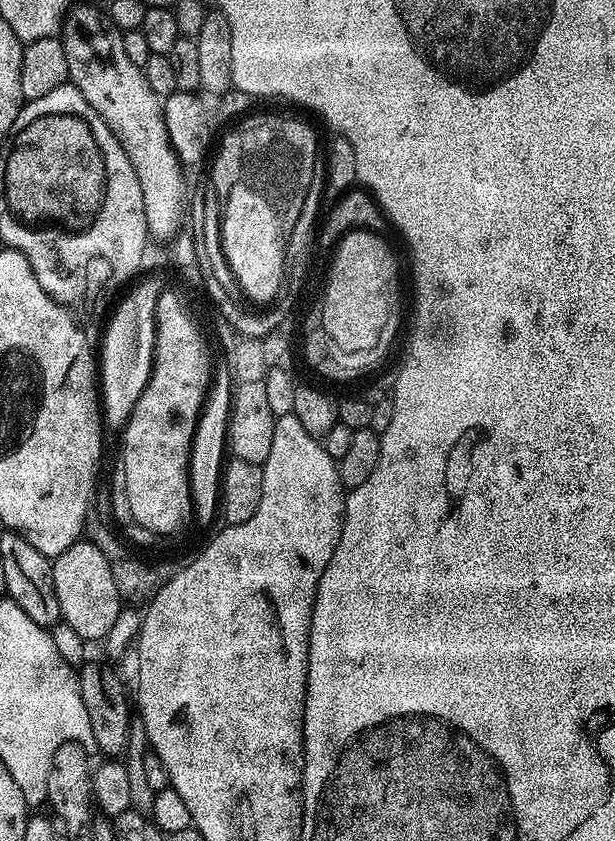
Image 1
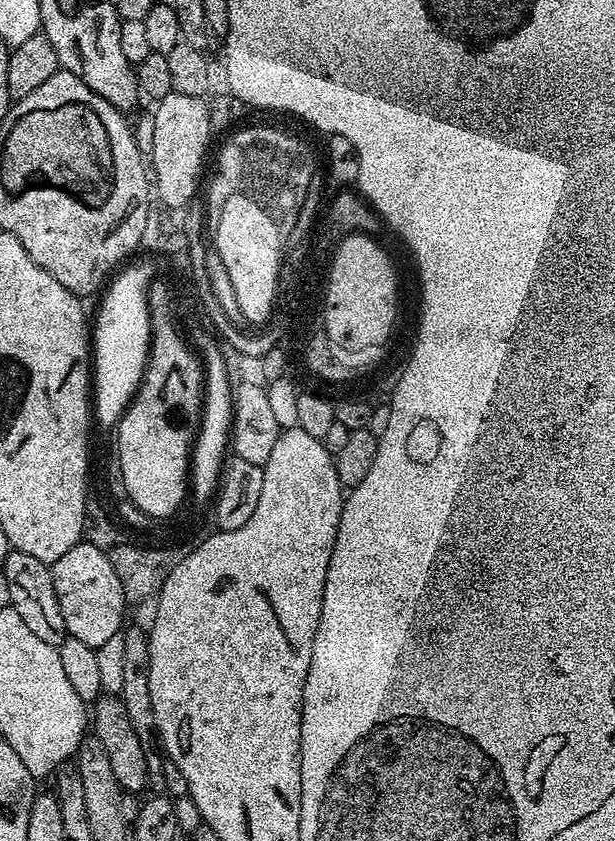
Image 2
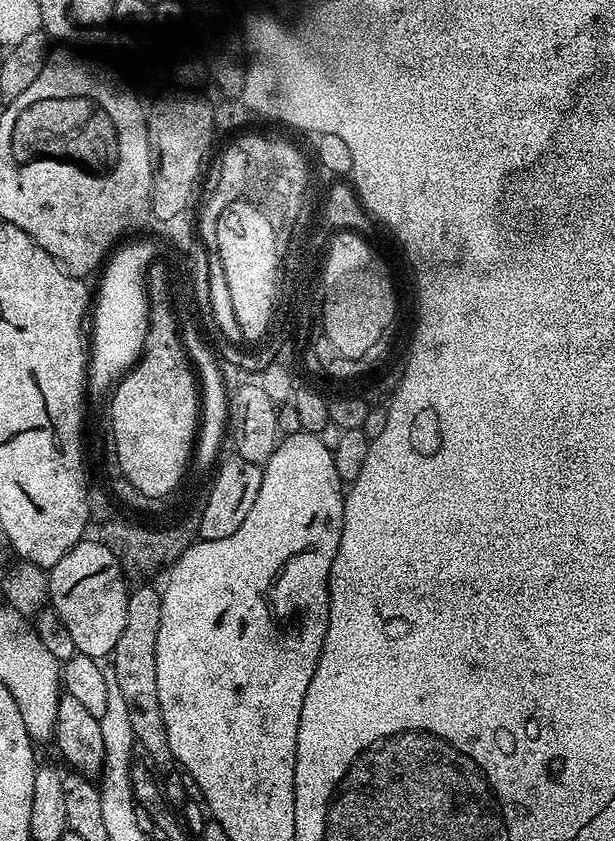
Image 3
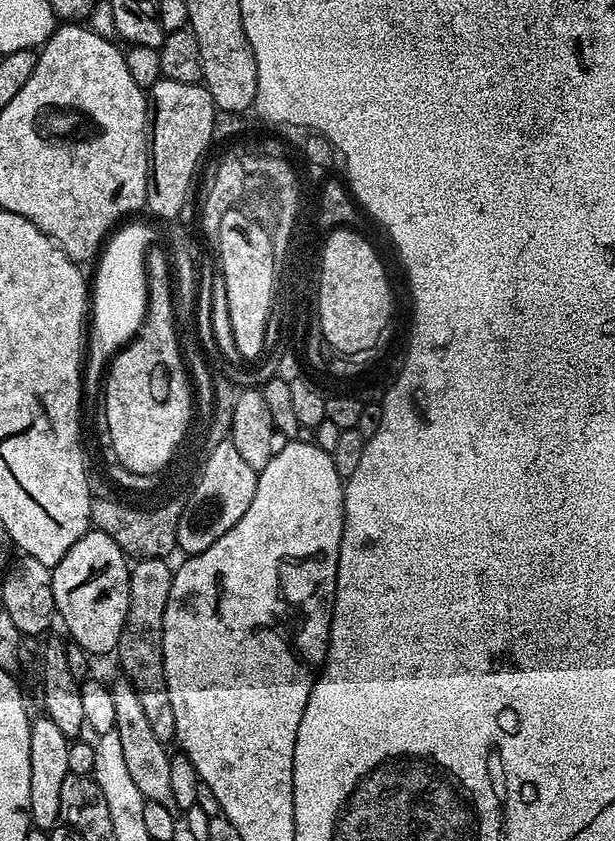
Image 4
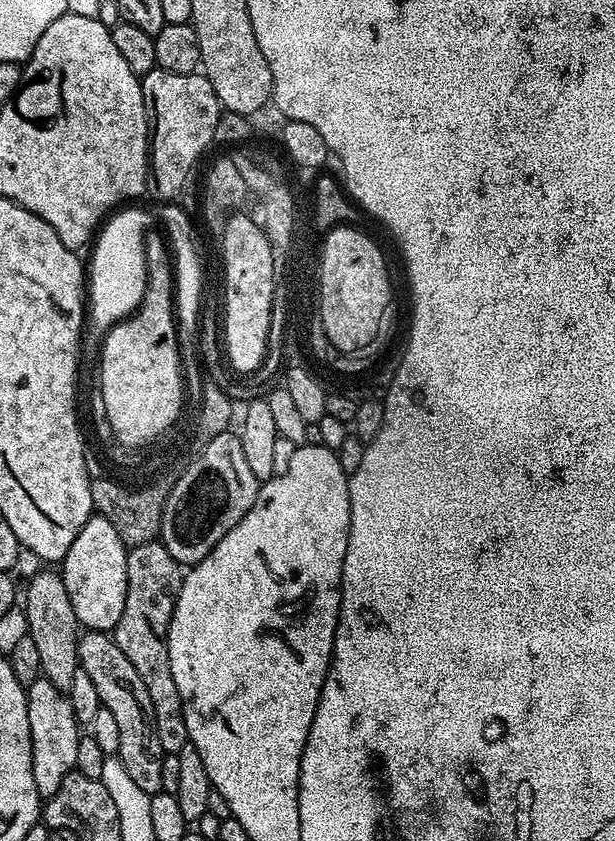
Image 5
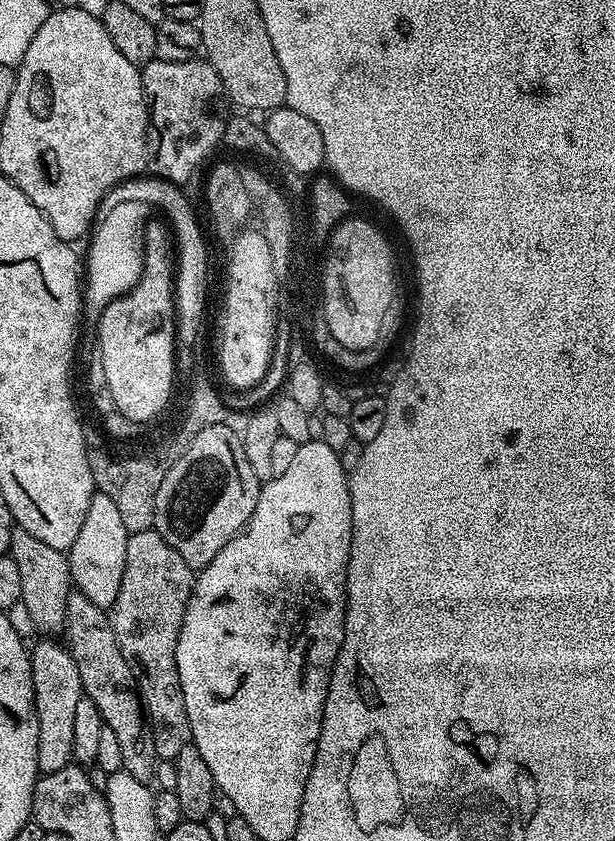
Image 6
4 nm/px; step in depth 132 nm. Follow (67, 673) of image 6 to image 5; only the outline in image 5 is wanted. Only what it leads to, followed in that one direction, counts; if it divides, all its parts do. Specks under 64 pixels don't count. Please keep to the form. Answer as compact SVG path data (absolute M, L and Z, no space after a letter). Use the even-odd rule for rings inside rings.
M37 678L27 685L28 705L26 714L30 718L30 742L32 743L32 769L34 786L41 798L58 794L62 778L66 778L76 767L78 744L82 725L76 721L74 706L70 706L68 693L58 690L54 682Z

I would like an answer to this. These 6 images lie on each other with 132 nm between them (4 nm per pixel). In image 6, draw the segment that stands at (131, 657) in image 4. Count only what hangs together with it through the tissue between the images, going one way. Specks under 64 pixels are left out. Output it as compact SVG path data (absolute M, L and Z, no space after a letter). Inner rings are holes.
M155 530L147 532L133 532L126 542L126 566L122 574L122 586L118 586L118 598L114 598L110 609L110 619L112 621L112 629L114 630L114 638L118 638L118 646L122 650L122 658L126 658L126 662L130 666L130 670L136 679L136 690L140 698L141 704L144 705L144 715L148 721L148 731L152 733L152 741L154 742L154 750L156 751L157 761L175 762L178 753L182 751L182 746L192 743L192 731L190 730L190 718L186 714L186 702L182 698L182 686L178 678L178 662L176 661L176 647L178 646L178 634L180 627L184 621L186 614L186 606L192 597L192 585L194 583L194 570L190 566L186 566L186 562L182 562L182 554L178 554L178 550L174 550L167 542L162 539Z

